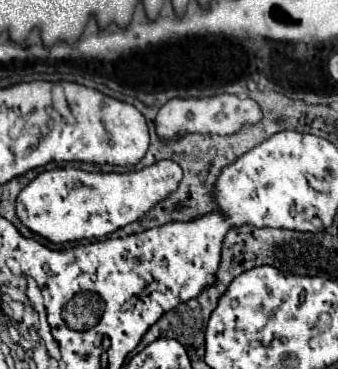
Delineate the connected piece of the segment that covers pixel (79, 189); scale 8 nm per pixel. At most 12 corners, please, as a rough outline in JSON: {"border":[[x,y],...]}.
{"border":[[72,166],[38,174],[16,200],[54,244],[102,238],[174,194],[182,168]]}

